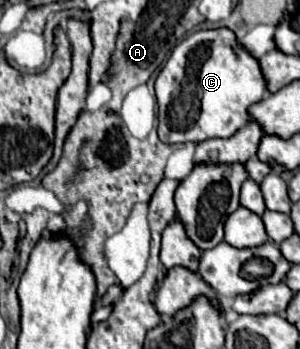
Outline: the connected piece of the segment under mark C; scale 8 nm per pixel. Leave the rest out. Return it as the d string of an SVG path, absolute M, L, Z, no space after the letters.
M227 28L197 30L181 40L155 80L159 140L165 144L229 138L249 122L247 108L267 90L259 62L237 44Z

